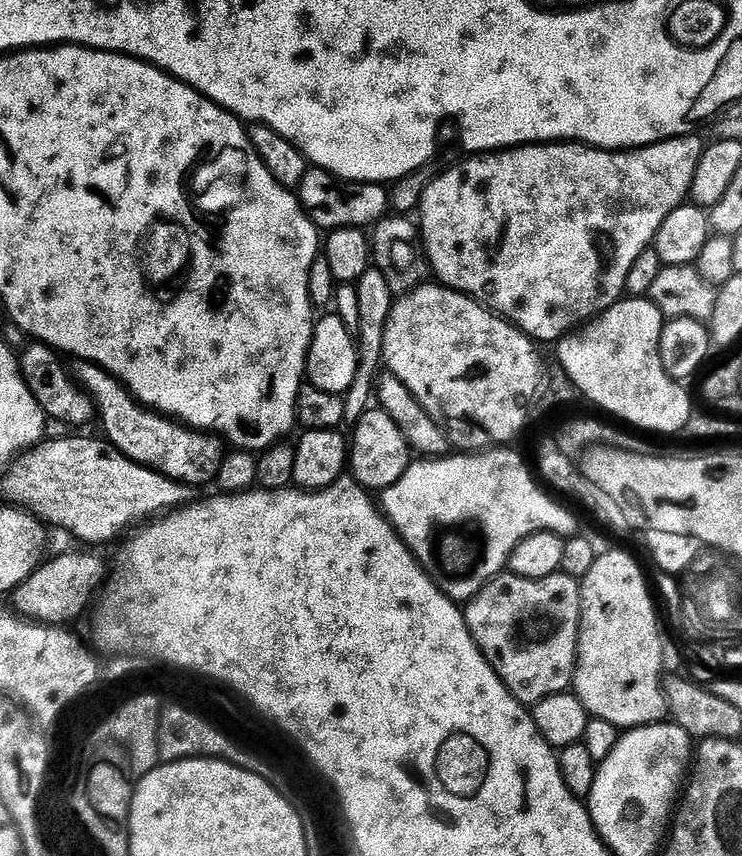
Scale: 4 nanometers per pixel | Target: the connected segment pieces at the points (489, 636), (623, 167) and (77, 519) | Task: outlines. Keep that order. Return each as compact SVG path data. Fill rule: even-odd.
M555 572L541 580L525 580L523 578L509 579L509 584L504 581L504 578L496 578L491 581L483 590L475 593L473 602L469 608L466 608L466 623L469 632L472 633L473 640L476 641L477 648L480 649L484 659L498 674L498 678L503 682L508 692L515 700L519 700L525 706L536 704L542 698L553 696L559 692L569 691L574 684L574 673L576 671L576 643L580 637L580 580L574 576L568 576L565 572Z
M681 134L667 140L659 140L656 144L645 144L643 148L627 150L594 148L579 142L522 144L514 148L472 154L464 159L468 160L446 169L441 176L433 175L424 187L418 209L418 236L422 241L423 255L424 252L428 255L428 264L436 271L435 279L443 287L472 297L484 307L492 309L497 316L503 316L508 323L515 324L521 332L525 332L537 342L559 341L561 336L573 331L581 321L597 311L596 303L600 300L600 291L611 282L616 267L619 264L631 265L636 257L651 245L652 233L668 211L685 203L692 186L694 170L700 161L696 156L696 134Z
M92 436L45 439L21 452L3 473L4 492L12 499L9 501L31 512L45 525L53 524L85 540L80 541L85 545L96 546L92 544L114 539L123 528L131 526L132 520L155 517L193 499L191 487L143 468L113 448L107 439L99 439Z

